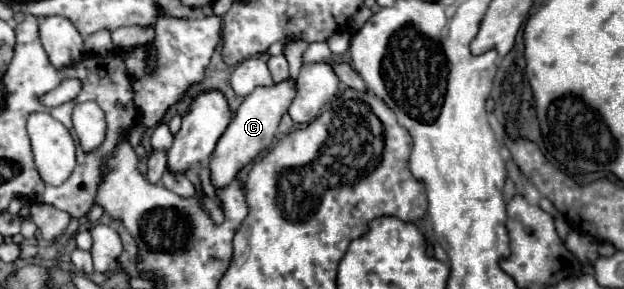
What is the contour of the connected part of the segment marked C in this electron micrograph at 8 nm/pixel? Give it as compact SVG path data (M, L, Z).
M287 78L287 80L277 82L273 86L259 86L259 88L255 88L255 92L245 96L245 100L239 106L237 114L233 116L229 128L225 130L225 134L217 142L217 148L213 152L213 160L209 164L211 184L215 188L229 184L245 164L249 164L263 148L267 148L273 142L273 138L277 134L279 120L289 110L295 96L297 96L297 80L295 78Z

